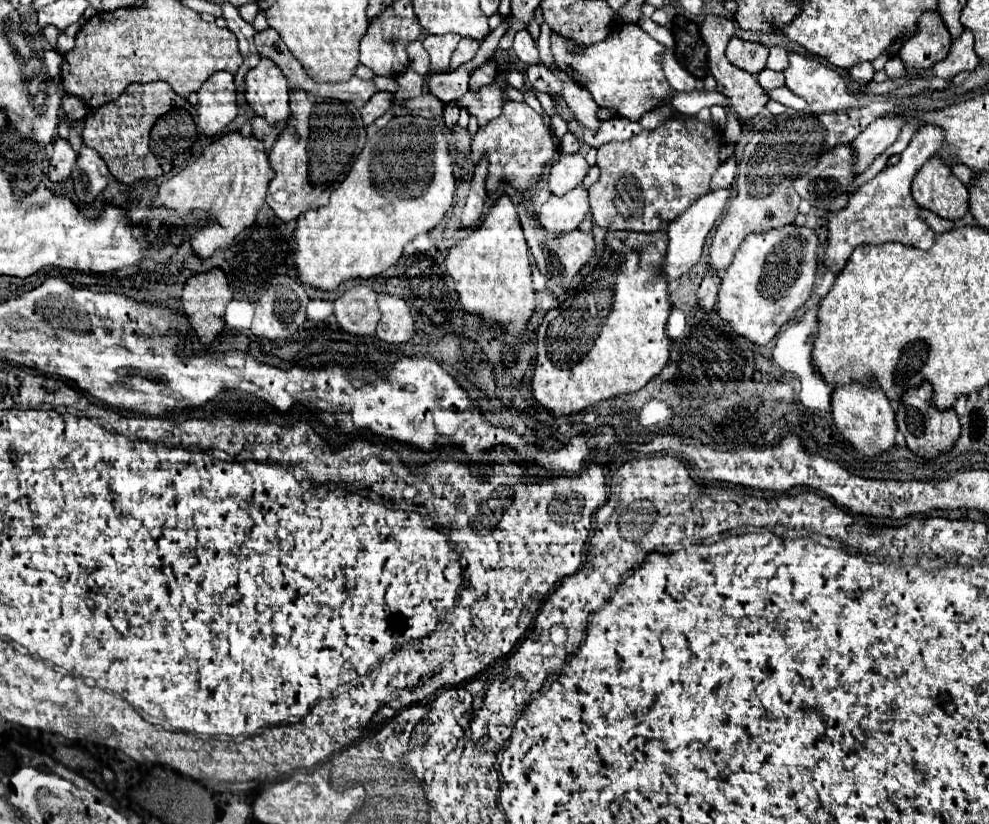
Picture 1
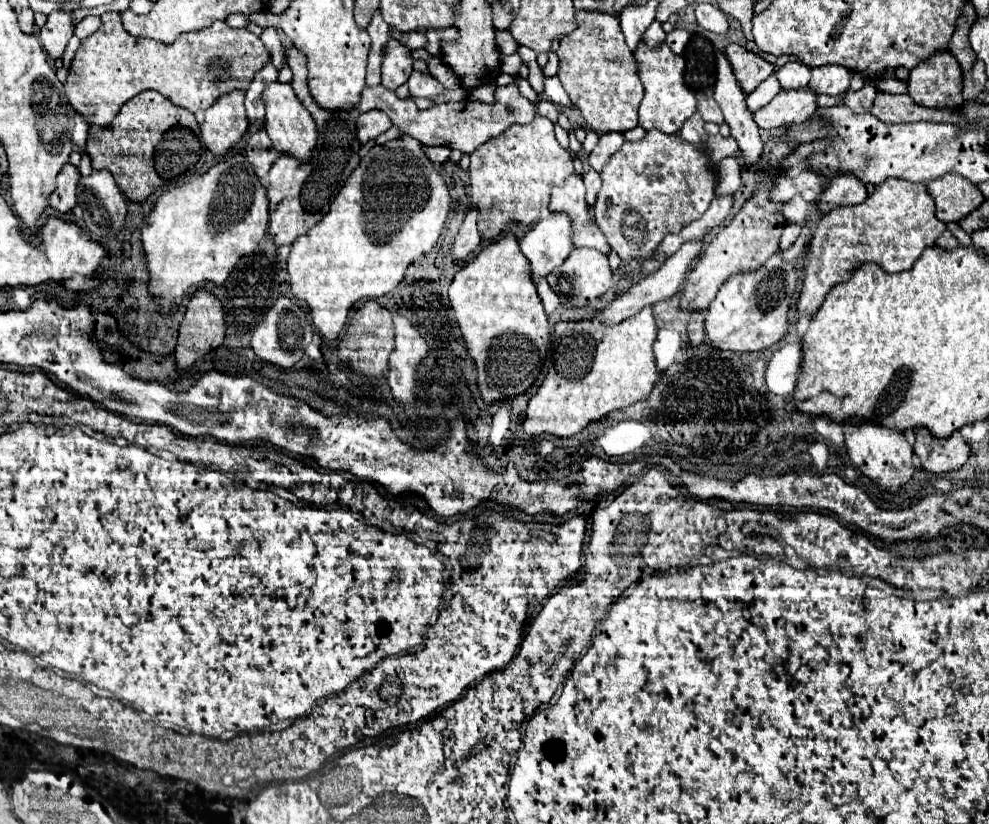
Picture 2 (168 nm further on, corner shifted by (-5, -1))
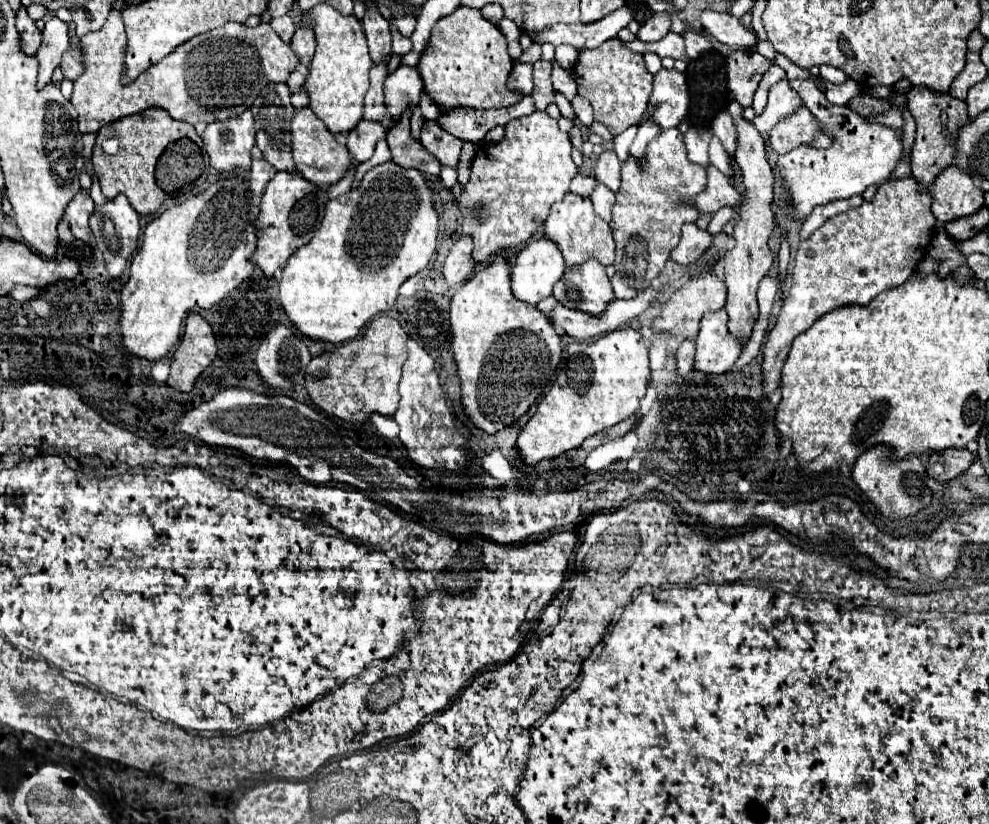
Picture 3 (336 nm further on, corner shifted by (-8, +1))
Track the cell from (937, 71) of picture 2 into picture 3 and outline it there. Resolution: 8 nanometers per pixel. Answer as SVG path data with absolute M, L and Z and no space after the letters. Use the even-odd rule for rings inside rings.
M911 88L905 94L905 98L907 98L907 108L917 124L917 136L915 136L915 144L911 150L913 178L921 184L923 190L929 190L935 176L943 168L953 164L953 154L955 154L953 142L957 138L957 130L969 122L967 104L949 94L939 94L929 88Z

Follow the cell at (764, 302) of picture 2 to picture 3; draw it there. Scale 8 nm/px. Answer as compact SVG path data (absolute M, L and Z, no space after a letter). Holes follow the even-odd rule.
M725 308L703 316L701 330L695 340L693 370L707 376L719 376L727 372L739 358L745 346L735 342L735 338L729 334L727 318L729 316L725 314Z

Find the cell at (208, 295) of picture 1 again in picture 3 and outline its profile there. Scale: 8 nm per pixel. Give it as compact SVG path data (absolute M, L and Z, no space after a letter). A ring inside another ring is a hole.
M197 314L189 316L183 340L173 352L167 386L179 392L191 392L195 380L213 362L215 356L217 356L217 344L213 328L201 316Z

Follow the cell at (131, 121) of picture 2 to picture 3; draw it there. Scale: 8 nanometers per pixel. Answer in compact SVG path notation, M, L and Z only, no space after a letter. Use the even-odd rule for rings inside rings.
M147 108L145 112L137 116L125 116L123 120L113 122L111 126L105 126L97 134L97 144L101 140L117 136L121 142L121 150L111 156L101 150L101 146L93 148L93 170L97 174L97 180L101 184L101 192L107 200L113 200L117 194L125 194L131 202L131 206L137 210L137 214L155 214L159 206L167 200L167 194L157 186L155 182L155 164L157 158L165 152L165 148L171 142L177 142L179 138L191 138L193 142L201 144L201 138L197 136L195 128L187 122L177 122L169 116L169 112L161 108Z

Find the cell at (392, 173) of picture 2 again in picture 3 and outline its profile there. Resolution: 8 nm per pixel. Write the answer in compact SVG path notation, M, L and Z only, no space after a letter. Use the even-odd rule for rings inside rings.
M385 162L369 170L359 190L347 192L331 200L325 208L321 228L307 246L301 246L279 278L279 308L285 310L299 334L315 340L341 344L363 332L373 316L389 312L397 300L399 286L419 274L431 260L437 248L439 218L431 202L431 188L421 172L399 168L395 162Z

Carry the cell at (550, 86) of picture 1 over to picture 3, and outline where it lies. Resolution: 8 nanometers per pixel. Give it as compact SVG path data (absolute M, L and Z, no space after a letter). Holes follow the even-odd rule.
M533 43L533 45L529 49L523 52L521 57L519 58L519 61L534 64L540 58L541 58L541 46L540 44Z

